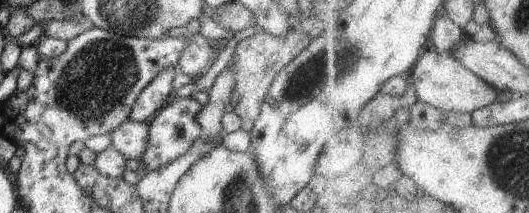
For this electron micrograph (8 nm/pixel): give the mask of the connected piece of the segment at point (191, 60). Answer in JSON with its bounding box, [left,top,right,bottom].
[178,34,217,81]

